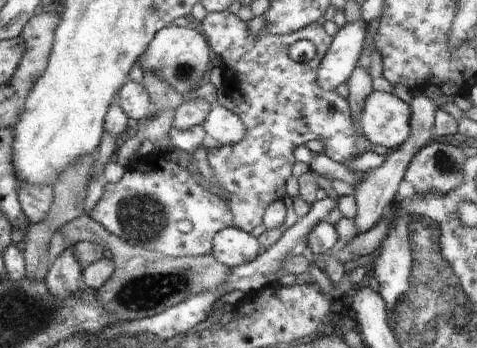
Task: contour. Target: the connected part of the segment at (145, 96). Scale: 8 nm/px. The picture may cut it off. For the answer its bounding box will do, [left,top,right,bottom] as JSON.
[119,81,156,120]

